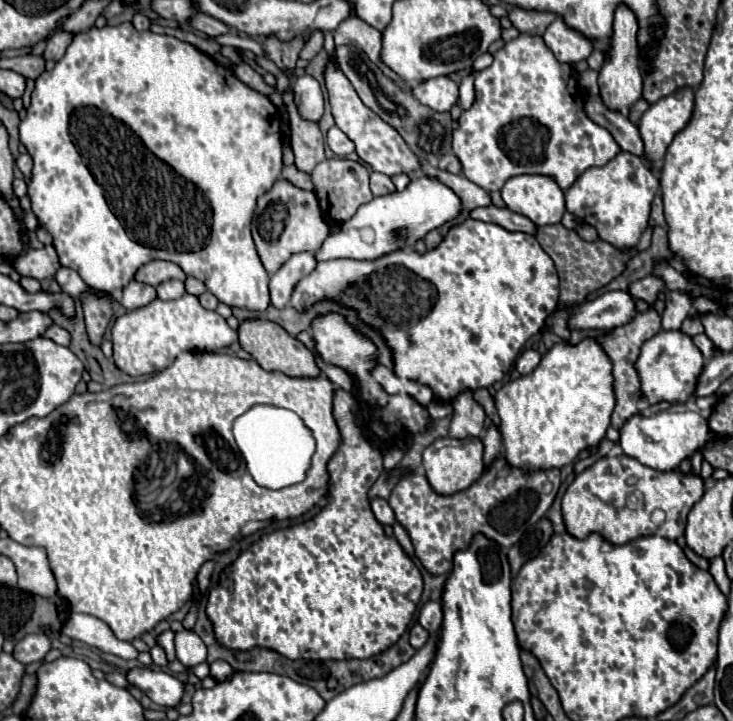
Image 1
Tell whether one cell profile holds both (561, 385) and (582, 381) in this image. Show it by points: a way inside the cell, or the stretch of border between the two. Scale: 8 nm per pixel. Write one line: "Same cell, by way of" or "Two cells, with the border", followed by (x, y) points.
Same cell, by way of (567, 389), (579, 392)

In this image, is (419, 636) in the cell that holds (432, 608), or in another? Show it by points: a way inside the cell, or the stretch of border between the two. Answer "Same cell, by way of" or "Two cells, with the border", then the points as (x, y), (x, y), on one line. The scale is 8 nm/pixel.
Two cells, with the border (418, 622), (430, 633), (430, 635)

